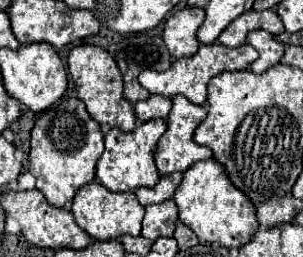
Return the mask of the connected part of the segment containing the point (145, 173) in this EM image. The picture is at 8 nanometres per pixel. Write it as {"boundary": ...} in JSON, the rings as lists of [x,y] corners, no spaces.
{"boundary":[[[152,119],[152,121],[140,123],[130,133],[124,133],[120,129],[110,129],[104,137],[106,149],[96,167],[98,181],[114,193],[134,191],[138,187],[154,187],[160,179],[160,173],[154,165],[154,151],[156,151],[156,143],[164,131],[166,131],[166,123],[162,119]]]}

